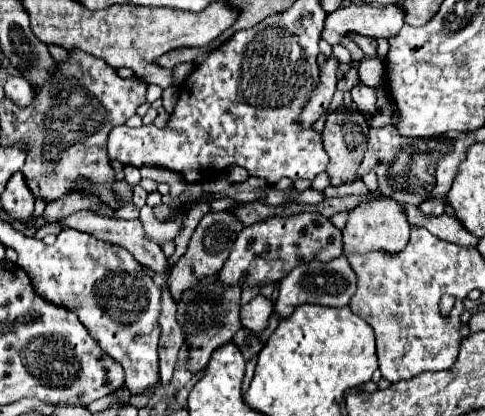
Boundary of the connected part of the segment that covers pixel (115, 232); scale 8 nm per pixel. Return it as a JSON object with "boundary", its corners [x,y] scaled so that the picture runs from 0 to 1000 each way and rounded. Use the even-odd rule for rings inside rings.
{"boundary":[[[157,507],[144,522],[128,526],[128,536],[136,536],[136,546],[190,560],[210,579],[227,579],[264,599],[276,613],[276,623],[289,627],[289,637],[318,647],[322,656],[338,661],[338,671],[346,671],[351,647],[342,642],[342,613],[334,608],[326,584],[301,570],[297,546],[285,526],[256,531],[206,522],[190,507]]]}

